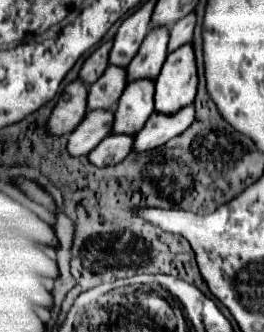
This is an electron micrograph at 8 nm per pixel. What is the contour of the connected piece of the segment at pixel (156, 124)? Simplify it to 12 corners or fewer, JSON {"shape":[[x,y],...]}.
{"shape":[[192,105],[170,117],[152,113],[132,151],[152,151],[194,121]]}

